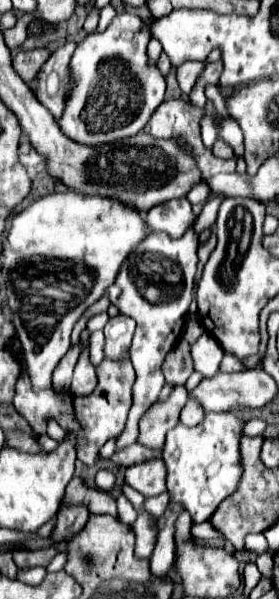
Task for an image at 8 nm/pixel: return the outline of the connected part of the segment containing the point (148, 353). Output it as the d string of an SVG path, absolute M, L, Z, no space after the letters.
M194 226L184 232L178 240L170 240L162 232L152 232L144 238L122 262L116 282L108 288L110 302L124 314L136 320L136 332L130 348L132 366L136 370L136 382L133 386L133 403L130 409L126 428L122 436L118 436L118 450L134 444L139 434L139 420L153 404L165 385L162 362L166 354L176 346L184 316L194 298L194 274L196 274L196 256L198 234Z

